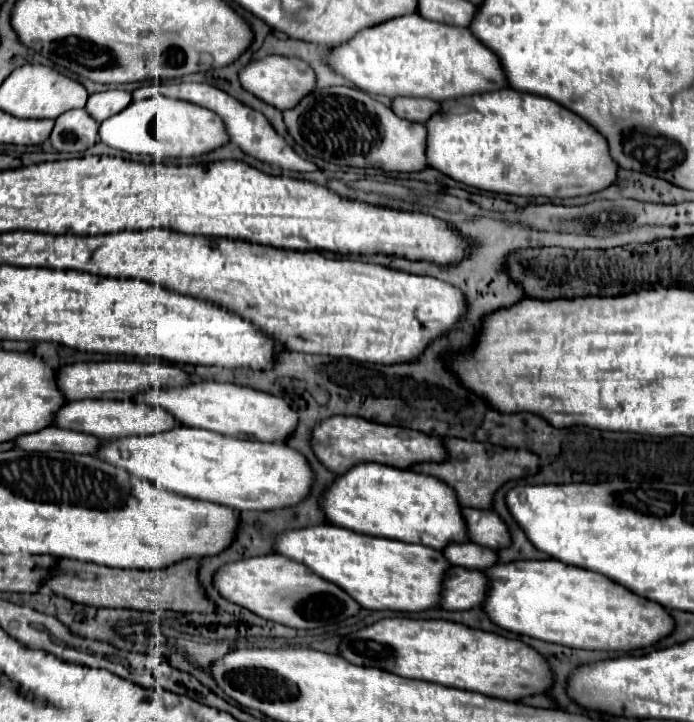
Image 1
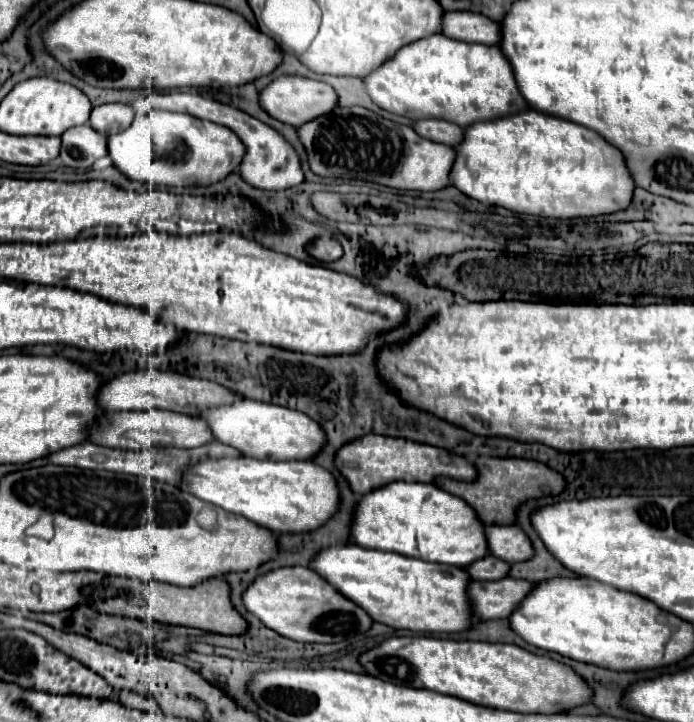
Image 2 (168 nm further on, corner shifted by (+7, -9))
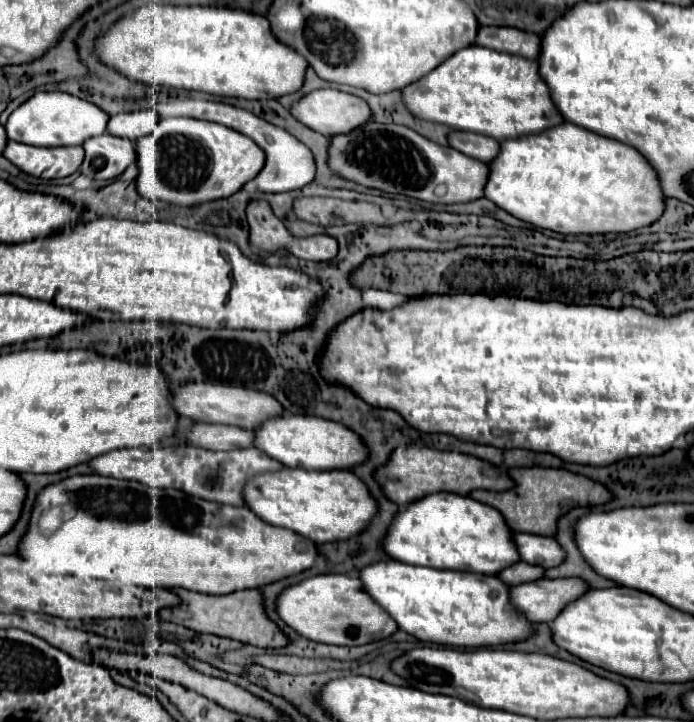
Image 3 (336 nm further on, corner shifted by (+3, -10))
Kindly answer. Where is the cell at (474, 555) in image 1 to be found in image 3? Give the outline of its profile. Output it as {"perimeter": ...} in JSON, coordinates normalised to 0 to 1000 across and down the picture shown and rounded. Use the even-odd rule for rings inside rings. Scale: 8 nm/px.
{"perimeter":[[[751,777],[719,794],[719,802],[725,802],[736,813],[742,813],[748,807],[765,807],[765,805],[774,805],[780,799],[785,799],[785,788],[765,785],[762,780],[751,780]]]}

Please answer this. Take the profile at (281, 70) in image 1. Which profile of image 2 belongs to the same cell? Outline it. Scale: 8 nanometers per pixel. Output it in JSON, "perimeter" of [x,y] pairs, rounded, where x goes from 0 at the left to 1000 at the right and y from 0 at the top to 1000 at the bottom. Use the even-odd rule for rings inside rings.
{"perimeter":[[[405,102],[393,114],[388,114],[379,125],[373,125],[373,147],[379,147],[379,152],[385,152],[390,163],[411,169],[416,175],[434,175],[437,169],[471,158],[483,150],[483,144],[486,144],[486,130],[474,116],[422,102]]]}

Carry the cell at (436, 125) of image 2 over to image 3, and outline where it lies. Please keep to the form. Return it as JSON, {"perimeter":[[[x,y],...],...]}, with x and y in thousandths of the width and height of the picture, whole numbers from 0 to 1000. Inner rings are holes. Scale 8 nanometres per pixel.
{"perimeter":[[[656,181],[647,187],[647,198],[653,206],[670,212],[673,217],[684,217],[696,226],[707,226],[713,215],[719,215],[719,195],[690,187],[690,184],[673,184],[673,181]]]}

